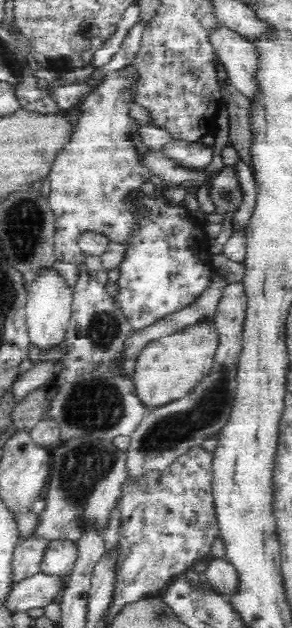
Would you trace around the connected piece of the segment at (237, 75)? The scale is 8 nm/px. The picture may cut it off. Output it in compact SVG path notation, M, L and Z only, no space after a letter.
M216 23L207 30L208 42L214 56L227 72L228 80L239 92L251 95L255 90L252 75L255 74L255 50L249 38Z

